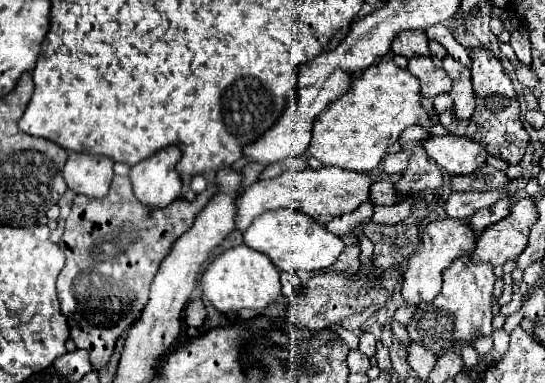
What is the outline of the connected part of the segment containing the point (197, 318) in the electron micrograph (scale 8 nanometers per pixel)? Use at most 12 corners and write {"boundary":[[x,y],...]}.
{"boundary":[[201,300],[185,306],[187,326],[201,328],[205,322],[205,306]]}

